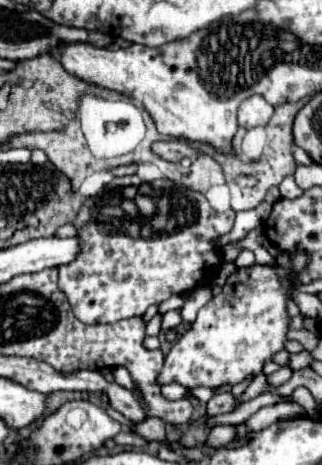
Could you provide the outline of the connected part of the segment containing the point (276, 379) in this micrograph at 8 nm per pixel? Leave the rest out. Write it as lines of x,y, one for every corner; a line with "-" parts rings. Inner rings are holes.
281,367
281,369
275,371
273,375
269,375
267,381
269,381
271,385
283,385
283,383
287,383
287,381
291,379
291,375
293,375
293,371
291,371
289,367

